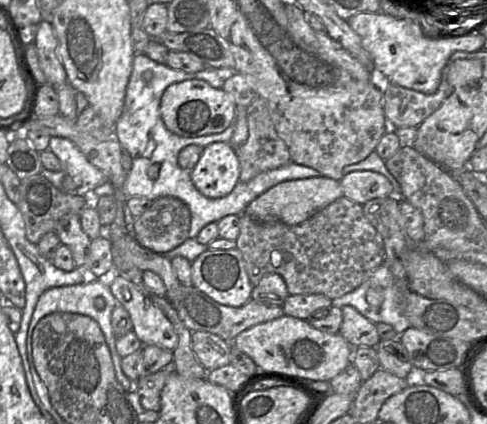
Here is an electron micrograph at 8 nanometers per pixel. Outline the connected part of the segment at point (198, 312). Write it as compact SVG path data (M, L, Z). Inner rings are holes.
M180 284L177 290L167 293L165 297L187 329L192 332L203 331L216 334L226 341L232 341L238 334L257 324L284 316L281 306L266 306L253 299L241 307L219 304L193 285Z

